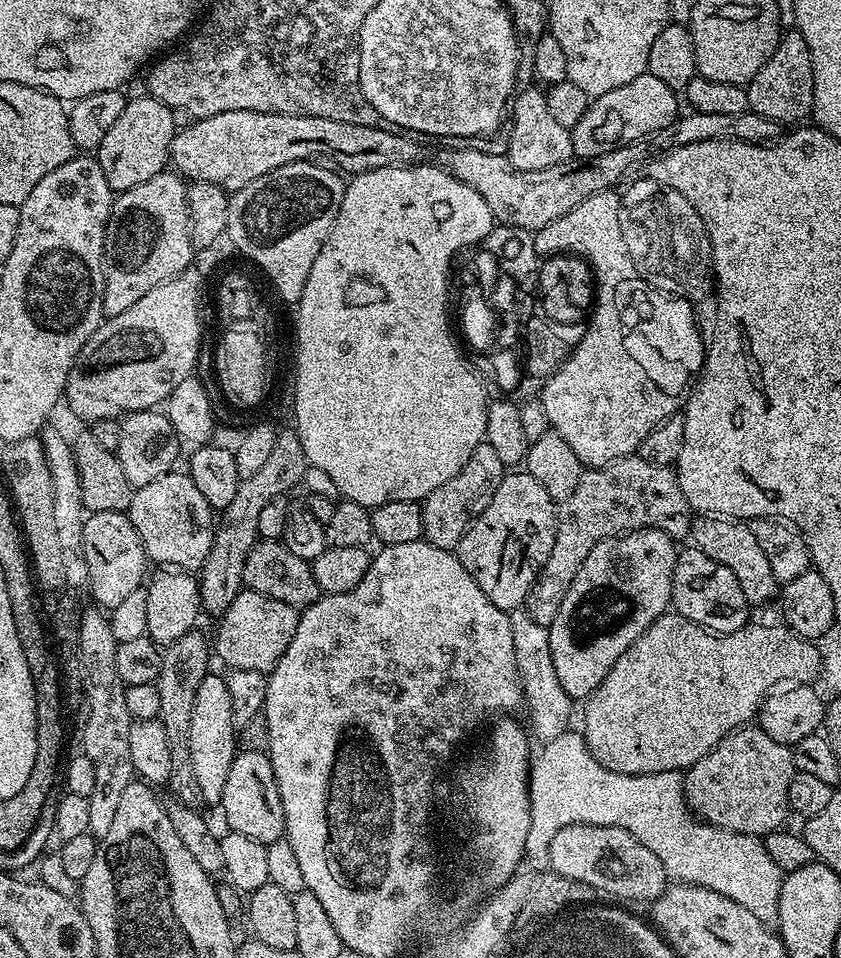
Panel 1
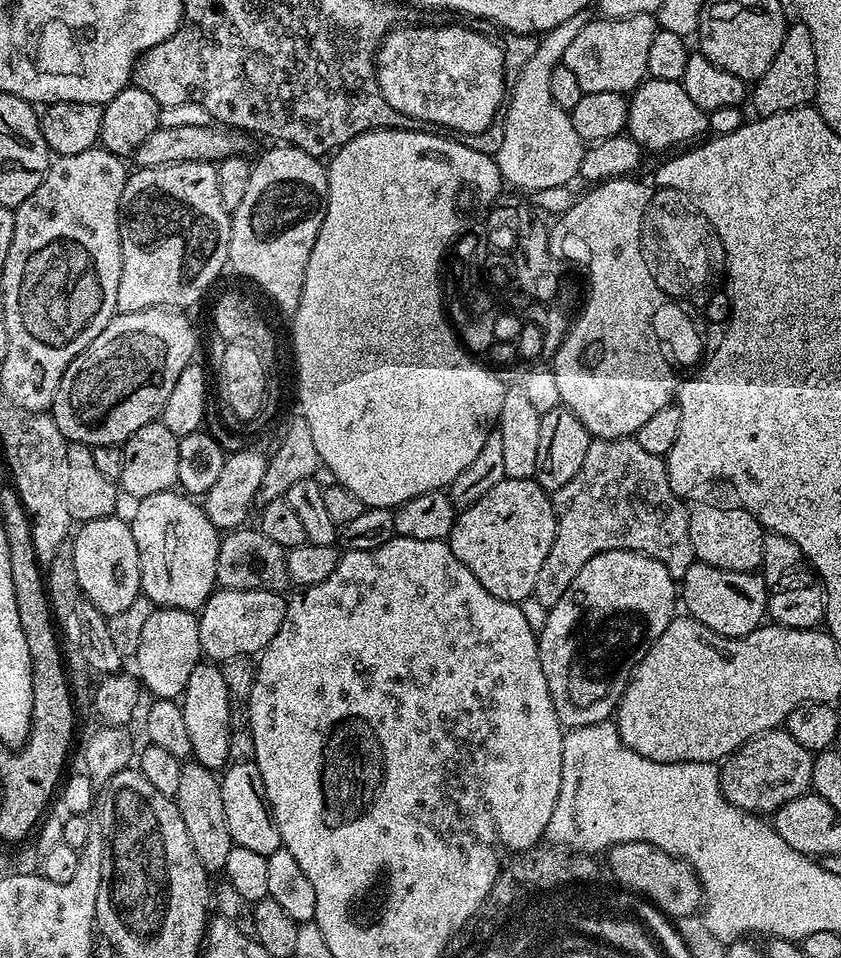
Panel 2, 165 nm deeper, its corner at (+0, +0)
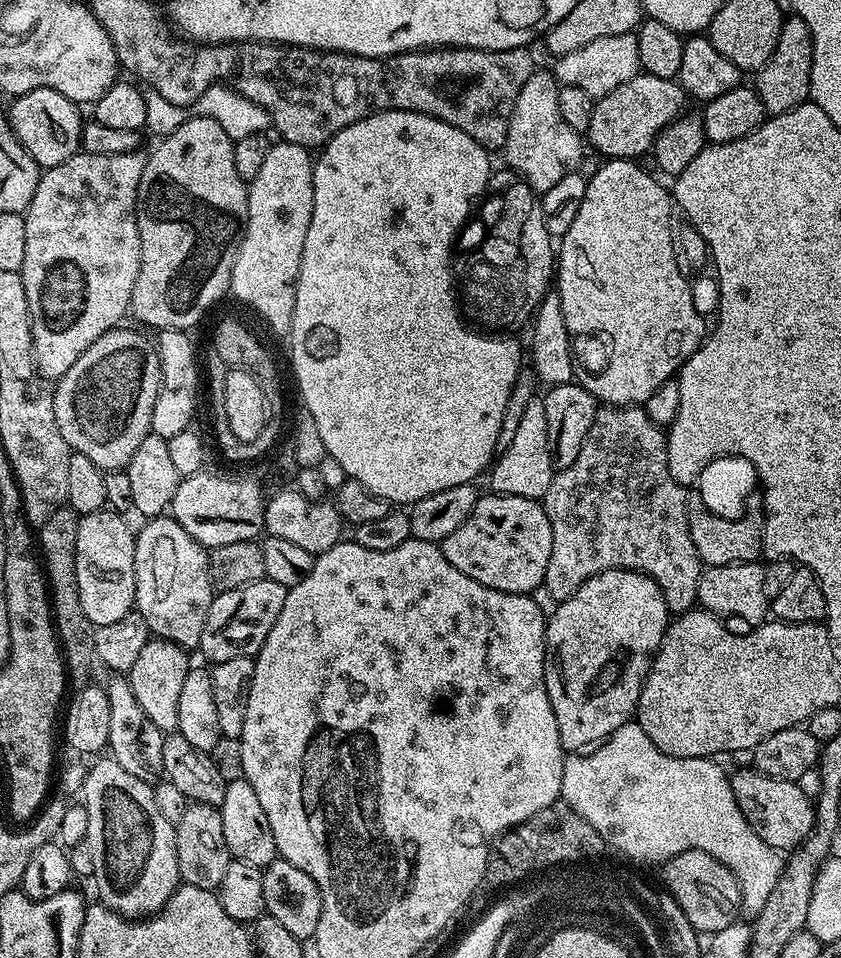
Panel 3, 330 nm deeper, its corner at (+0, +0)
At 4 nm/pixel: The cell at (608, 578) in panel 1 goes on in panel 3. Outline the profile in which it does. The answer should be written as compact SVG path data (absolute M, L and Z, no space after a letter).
M625 568L602 570L602 574L594 574L594 578L586 578L586 582L582 582L582 586L578 586L578 590L570 594L570 598L557 603L554 614L547 617L544 626L544 681L546 682L546 694L550 698L550 706L554 706L554 714L558 718L558 738L562 742L565 753L576 754L589 746L599 745L608 739L611 732L618 730L618 726L627 724L633 719L644 679L648 677L648 672L652 668L653 655L659 650L664 633L668 631L669 623L670 613L666 606L666 598L654 582L654 578Z

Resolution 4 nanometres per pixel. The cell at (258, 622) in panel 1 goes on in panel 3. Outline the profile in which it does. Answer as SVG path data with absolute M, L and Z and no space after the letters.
M267 578L238 586L238 590L215 593L206 614L206 626L202 626L199 655L204 655L212 664L227 662L230 658L255 657L266 642L266 634L270 634L270 626L278 622L287 593L286 586Z

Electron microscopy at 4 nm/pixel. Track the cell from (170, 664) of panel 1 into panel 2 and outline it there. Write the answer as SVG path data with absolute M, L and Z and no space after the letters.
M195 762L181 763L180 769L182 775L178 781L178 794L174 799L182 823L186 825L186 834L190 834L194 854L198 854L198 862L202 862L202 866L210 874L223 873L226 858L234 845L230 829L226 826L226 810L222 807L222 790L217 773Z

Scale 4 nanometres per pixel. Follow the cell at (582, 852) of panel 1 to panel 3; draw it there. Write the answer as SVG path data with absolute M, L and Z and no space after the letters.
M688 848L685 852L674 854L669 860L664 861L662 871L664 871L663 891L671 894L674 902L678 902L678 906L682 906L682 914L686 914L686 918L690 918L690 926L694 926L697 933L711 934L718 930L726 930L726 926L737 923L739 916L736 915L741 915L742 912L738 880L734 878L734 874L729 868L722 866L722 862L710 858L710 854L706 854L706 850Z

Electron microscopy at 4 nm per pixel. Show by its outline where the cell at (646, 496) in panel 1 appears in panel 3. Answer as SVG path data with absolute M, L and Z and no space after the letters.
M601 407L586 434L586 442L582 442L582 450L578 450L578 458L553 475L542 503L552 531L550 562L542 586L558 602L570 598L586 578L594 578L602 570L625 568L654 578L666 598L669 613L683 614L697 603L702 561L690 538L688 492L670 474L665 429L650 422L643 407Z

